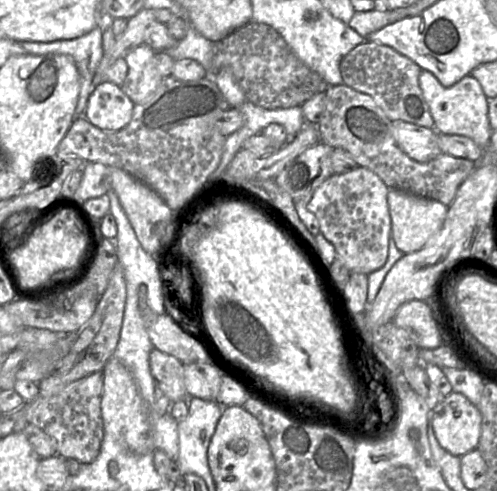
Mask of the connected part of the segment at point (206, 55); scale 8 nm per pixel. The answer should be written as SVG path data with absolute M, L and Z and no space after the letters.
M189 26L185 37L179 40L174 47L155 52L164 52L174 60L185 58L196 60L207 71L212 61L213 45L214 42L206 39L192 26Z

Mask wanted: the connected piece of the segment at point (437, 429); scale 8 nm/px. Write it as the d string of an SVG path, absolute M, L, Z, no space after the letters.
M451 392L431 412L435 436L452 455L463 456L476 449L481 436L479 409L463 394Z

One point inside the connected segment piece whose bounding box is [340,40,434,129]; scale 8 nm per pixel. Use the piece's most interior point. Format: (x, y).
(392, 80)

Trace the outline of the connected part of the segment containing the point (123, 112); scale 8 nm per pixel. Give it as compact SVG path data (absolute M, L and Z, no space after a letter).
M103 81L90 94L84 117L101 130L118 131L128 125L133 109L134 103L120 86Z

